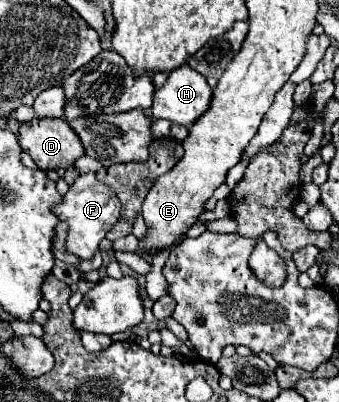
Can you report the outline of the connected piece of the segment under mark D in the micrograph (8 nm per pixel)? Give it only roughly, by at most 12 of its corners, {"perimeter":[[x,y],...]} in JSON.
{"perimeter":[[63,118],[19,126],[19,146],[39,168],[69,168],[83,146]]}

